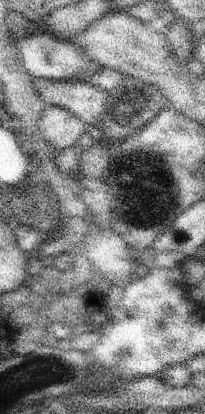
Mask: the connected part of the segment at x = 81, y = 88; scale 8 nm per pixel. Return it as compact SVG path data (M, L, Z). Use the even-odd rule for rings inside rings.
M39 76L32 77L31 82L35 86L35 92L39 92L39 96L43 98L43 102L70 110L77 118L81 118L87 127L98 126L109 95L103 88L83 80L48 80Z

